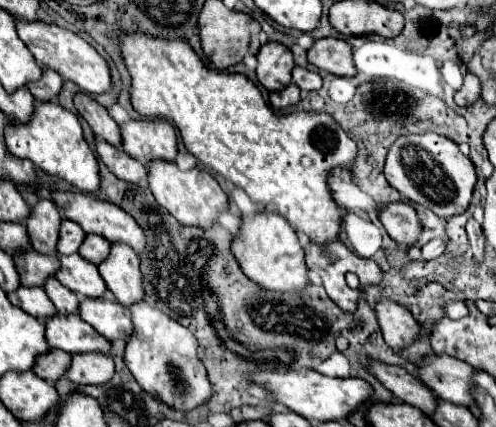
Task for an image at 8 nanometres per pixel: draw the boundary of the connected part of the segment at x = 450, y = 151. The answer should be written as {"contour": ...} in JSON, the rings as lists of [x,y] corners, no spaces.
{"contour":[[[437,133],[399,137],[387,153],[383,173],[389,185],[397,189],[405,199],[431,209],[443,219],[467,211],[473,187],[477,183],[477,171],[473,161],[463,155],[451,139]]]}

